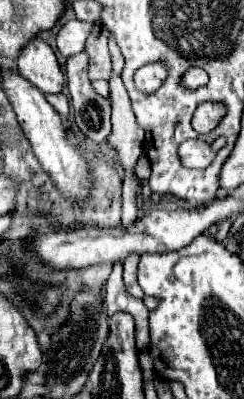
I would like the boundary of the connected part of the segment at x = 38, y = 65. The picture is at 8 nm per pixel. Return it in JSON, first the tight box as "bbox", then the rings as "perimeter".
{"bbox":[17,38,65,94],"perimeter":[[[33,38],[23,48],[17,64],[19,64],[19,74],[23,74],[43,94],[59,94],[63,90],[65,78],[61,66],[51,46],[45,44],[43,40]]]}

